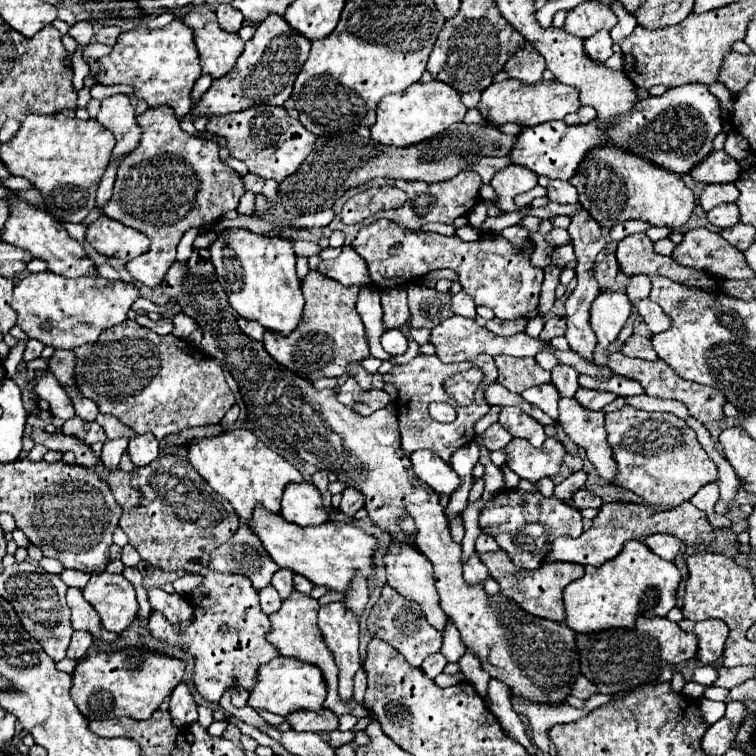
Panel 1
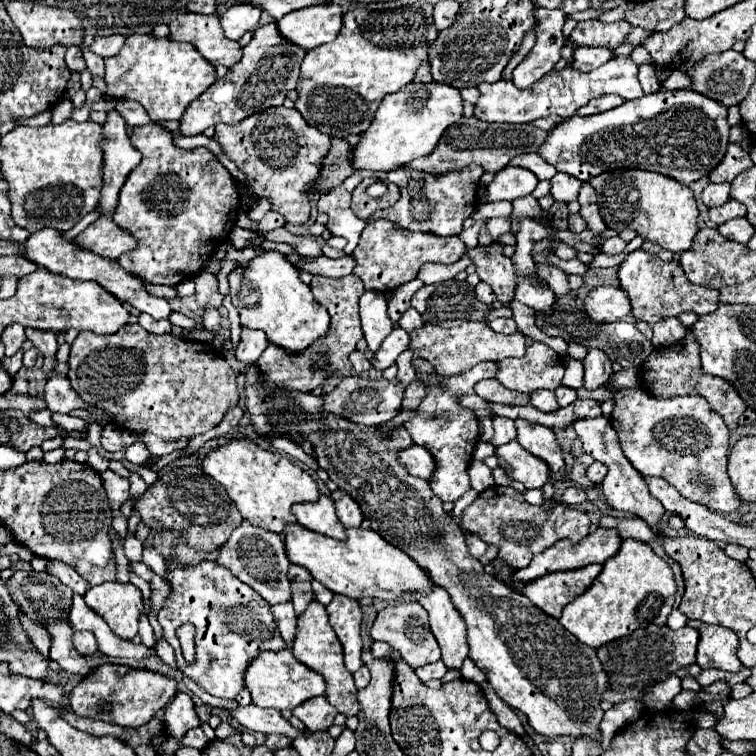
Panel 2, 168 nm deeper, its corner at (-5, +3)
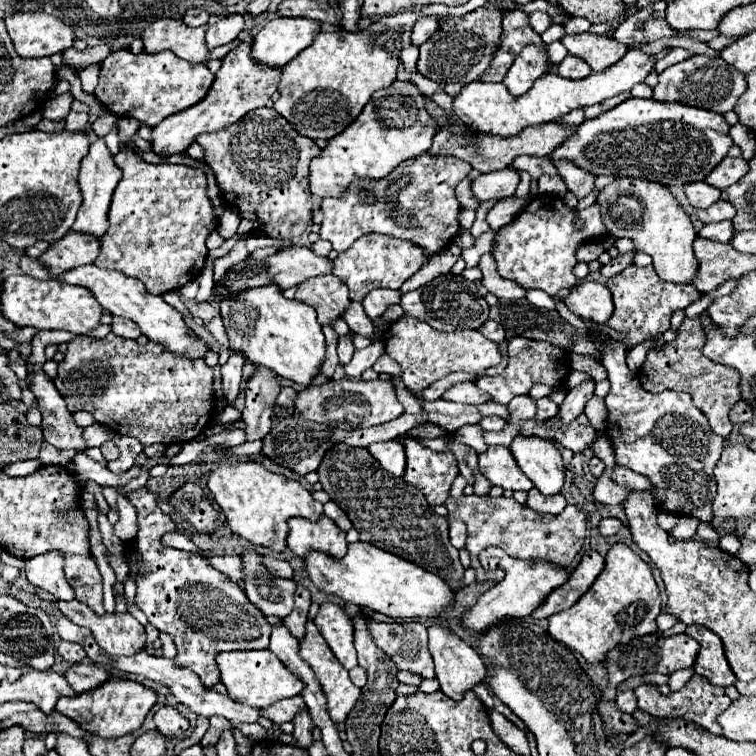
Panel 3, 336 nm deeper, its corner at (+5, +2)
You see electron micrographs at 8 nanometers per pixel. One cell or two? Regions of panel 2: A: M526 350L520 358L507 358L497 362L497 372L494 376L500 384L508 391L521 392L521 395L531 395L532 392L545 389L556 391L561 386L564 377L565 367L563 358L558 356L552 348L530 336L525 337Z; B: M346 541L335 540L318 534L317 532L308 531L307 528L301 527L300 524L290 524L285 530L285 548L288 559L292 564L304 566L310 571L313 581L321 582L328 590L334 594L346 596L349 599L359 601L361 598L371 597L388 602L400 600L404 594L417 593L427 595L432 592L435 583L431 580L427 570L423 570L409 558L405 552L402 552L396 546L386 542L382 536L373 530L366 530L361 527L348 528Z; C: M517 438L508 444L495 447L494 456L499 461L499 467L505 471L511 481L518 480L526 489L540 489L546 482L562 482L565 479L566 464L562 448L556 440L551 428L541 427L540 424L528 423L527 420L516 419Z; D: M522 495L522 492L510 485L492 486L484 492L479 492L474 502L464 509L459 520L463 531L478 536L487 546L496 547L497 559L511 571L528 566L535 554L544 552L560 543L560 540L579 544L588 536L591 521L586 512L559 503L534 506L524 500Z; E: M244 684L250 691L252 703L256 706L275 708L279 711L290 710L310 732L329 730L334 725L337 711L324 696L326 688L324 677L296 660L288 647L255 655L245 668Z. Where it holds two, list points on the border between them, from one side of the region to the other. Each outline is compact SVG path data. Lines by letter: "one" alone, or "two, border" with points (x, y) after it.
A: one
B: one
C: two, border (515, 440), (547, 465), (551, 480)
D: one
E: two, border (323, 695), (316, 695), (290, 710)

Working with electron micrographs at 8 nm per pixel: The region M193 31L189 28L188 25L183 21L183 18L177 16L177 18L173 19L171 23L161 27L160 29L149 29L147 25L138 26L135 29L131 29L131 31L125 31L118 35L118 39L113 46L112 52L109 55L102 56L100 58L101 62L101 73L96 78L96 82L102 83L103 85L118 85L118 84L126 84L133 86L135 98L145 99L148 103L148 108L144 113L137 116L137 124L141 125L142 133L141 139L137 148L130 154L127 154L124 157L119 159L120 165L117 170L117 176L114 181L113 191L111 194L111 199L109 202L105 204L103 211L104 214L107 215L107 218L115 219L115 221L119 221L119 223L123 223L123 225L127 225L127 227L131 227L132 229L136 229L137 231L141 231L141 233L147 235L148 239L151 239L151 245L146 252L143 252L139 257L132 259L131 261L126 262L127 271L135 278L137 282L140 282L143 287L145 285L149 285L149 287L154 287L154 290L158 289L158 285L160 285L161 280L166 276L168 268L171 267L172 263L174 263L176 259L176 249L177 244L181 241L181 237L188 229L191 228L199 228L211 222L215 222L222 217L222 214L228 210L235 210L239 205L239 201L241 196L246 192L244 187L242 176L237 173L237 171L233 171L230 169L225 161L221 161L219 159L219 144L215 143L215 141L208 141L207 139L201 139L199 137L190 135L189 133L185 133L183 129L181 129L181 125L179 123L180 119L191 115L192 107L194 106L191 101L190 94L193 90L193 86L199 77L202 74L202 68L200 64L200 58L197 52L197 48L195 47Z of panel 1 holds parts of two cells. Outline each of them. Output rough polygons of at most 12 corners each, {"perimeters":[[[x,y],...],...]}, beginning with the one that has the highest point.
{"perimeters":[[[180,16],[118,35],[96,82],[191,115],[202,74]],[[171,107],[137,116],[103,211],[151,245],[158,289],[188,229],[235,210],[242,176]]]}

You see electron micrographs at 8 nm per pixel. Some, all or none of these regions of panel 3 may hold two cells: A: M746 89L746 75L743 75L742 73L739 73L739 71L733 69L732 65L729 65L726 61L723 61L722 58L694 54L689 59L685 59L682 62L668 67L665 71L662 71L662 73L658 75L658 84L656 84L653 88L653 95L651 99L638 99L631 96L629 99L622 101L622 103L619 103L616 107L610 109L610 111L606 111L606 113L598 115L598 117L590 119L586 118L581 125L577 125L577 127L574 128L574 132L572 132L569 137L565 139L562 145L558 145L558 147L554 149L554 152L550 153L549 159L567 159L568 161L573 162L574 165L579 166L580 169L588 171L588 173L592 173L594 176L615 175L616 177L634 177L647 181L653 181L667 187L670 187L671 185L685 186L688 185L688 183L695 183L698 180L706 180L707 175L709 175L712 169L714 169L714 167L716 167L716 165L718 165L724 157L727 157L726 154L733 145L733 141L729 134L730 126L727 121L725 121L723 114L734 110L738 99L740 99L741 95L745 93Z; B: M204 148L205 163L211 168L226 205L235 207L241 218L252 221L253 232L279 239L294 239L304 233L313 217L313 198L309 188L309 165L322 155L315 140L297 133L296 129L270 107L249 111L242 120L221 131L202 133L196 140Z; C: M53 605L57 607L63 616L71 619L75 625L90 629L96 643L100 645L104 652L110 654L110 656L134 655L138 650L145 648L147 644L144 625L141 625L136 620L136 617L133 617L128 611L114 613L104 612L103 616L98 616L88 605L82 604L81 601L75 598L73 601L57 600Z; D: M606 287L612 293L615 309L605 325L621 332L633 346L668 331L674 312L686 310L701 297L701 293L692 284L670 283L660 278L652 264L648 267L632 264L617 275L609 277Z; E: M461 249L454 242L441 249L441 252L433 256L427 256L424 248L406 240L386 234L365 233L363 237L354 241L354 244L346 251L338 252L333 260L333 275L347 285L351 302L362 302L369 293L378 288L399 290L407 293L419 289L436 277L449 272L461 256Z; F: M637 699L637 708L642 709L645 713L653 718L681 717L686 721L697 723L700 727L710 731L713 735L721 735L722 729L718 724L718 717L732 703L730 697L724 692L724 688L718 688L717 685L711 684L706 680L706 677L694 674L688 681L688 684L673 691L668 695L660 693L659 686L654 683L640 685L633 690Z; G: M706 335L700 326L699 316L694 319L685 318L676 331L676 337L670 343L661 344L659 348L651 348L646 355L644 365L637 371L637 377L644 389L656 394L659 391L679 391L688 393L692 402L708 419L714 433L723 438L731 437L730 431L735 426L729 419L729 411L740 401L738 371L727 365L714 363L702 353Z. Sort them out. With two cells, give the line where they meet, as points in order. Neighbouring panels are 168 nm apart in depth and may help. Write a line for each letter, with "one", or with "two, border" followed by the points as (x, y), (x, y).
A: two, border (652, 98), (663, 101), (676, 101), (722, 114)
B: one
C: one
D: one
E: two, border (432, 256), (427, 263), (418, 268), (399, 287), (399, 290)
F: one
G: one

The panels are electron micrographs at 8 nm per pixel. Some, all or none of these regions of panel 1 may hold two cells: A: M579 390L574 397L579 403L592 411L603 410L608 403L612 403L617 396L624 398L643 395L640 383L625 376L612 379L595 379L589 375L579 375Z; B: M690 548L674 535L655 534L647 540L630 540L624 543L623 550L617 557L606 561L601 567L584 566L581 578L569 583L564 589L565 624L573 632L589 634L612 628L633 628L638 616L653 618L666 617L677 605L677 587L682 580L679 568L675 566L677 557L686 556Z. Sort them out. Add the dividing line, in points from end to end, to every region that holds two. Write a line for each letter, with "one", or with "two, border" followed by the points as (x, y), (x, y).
A: two, border (580, 387), (606, 390), (618, 395)
B: two, border (642, 542), (656, 554), (671, 562)

